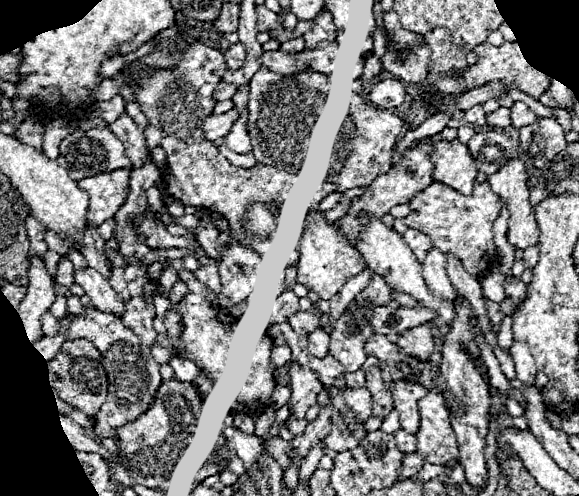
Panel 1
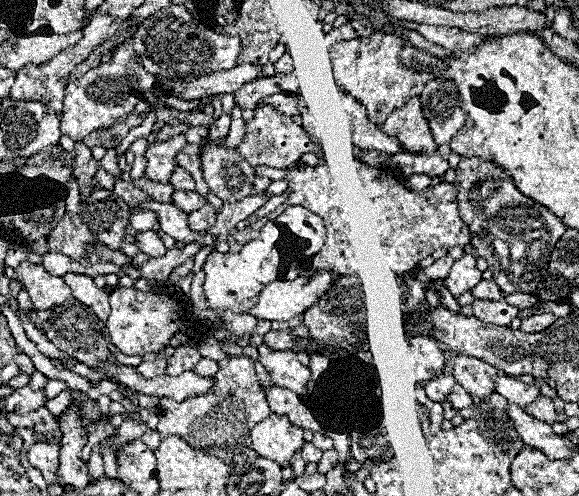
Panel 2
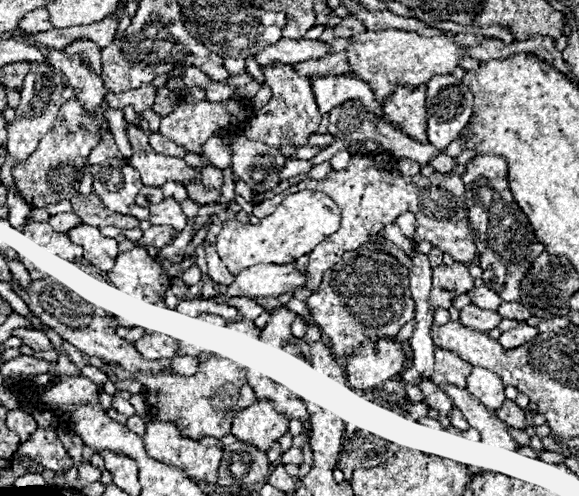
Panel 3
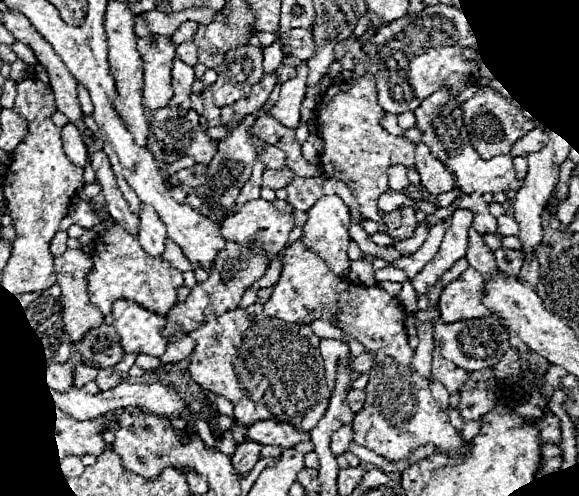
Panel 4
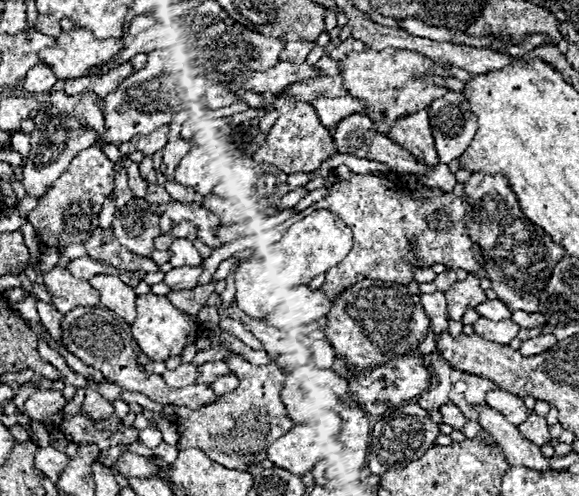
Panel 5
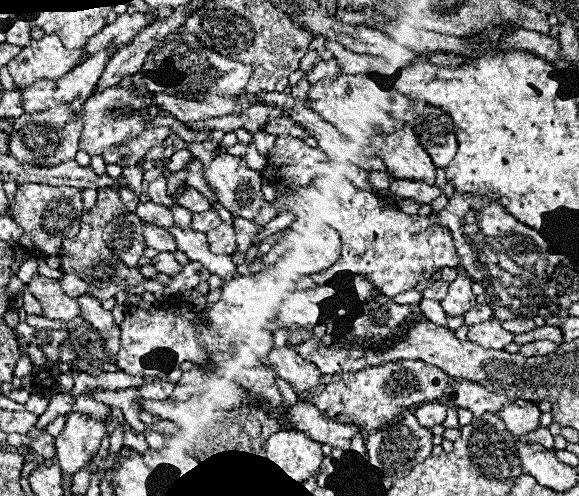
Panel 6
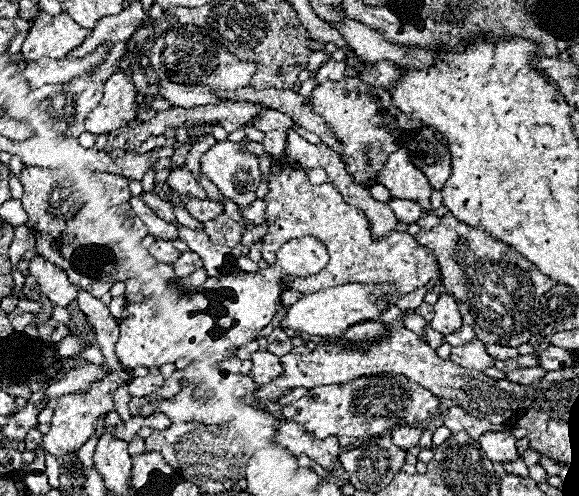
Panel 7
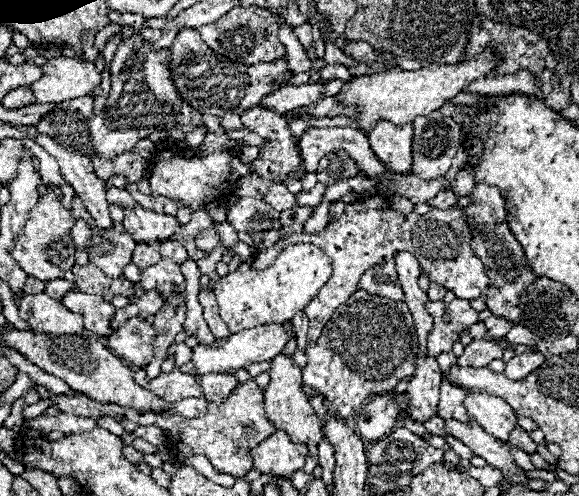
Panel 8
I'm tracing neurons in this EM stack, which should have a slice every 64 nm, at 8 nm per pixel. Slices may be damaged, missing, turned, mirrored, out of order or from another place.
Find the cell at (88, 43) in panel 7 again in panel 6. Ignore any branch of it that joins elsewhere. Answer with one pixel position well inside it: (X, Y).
(124, 30)

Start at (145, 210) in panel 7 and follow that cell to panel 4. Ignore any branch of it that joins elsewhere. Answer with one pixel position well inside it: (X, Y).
(274, 158)

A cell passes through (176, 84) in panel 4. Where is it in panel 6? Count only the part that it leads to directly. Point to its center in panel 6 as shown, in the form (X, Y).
(92, 309)

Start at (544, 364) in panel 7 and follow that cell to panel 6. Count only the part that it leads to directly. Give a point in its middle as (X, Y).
(575, 327)

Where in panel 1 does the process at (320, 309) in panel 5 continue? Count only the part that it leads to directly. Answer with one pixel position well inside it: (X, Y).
(386, 254)

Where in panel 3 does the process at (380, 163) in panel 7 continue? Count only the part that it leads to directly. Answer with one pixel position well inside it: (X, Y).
(395, 57)

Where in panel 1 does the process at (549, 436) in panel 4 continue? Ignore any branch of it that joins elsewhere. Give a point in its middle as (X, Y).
(6, 62)

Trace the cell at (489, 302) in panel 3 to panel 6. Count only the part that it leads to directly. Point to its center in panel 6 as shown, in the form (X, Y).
(481, 313)

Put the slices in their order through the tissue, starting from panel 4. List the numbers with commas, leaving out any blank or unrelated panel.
4, 1, 8, 3, 5, 2, 6, 7

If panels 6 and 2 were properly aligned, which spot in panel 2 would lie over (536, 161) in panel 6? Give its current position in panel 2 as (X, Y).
(538, 135)

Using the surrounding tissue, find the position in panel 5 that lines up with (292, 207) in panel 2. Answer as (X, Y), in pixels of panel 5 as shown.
(318, 211)

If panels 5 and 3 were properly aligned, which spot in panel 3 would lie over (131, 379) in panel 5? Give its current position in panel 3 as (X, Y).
(101, 351)

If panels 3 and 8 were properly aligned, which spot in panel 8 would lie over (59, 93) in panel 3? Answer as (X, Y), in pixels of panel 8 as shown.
(44, 168)

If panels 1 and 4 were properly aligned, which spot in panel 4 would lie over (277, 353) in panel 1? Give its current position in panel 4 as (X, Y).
(312, 146)

